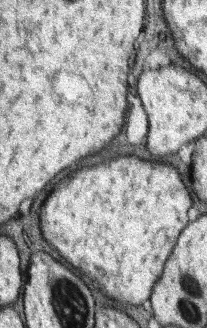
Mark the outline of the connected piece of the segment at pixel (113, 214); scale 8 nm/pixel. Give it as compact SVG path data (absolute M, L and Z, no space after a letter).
M133 155L120 159L114 157L84 171L78 169L70 177L62 179L40 209L40 227L44 239L60 253L60 257L64 257L64 261L100 283L103 295L122 305L140 305L151 297L156 282L162 277L163 267L178 245L179 235L189 224L190 207L190 193L186 191L178 171L164 159L148 162Z

